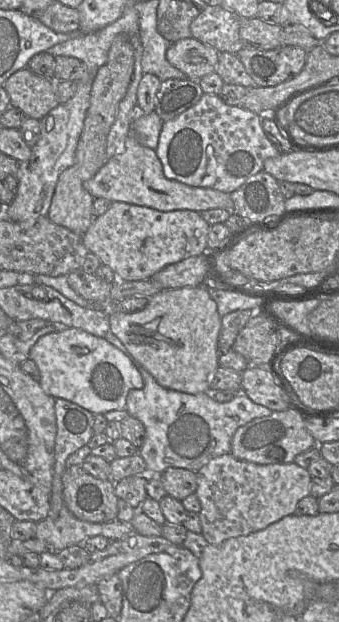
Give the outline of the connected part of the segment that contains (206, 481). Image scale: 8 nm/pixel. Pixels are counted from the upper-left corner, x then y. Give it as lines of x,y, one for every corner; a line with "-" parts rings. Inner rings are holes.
231,453
212,459
197,475
195,494
200,500
202,535
209,544
262,530
287,515
295,514
297,503
310,495
312,477
306,468
292,463
257,464
235,458

